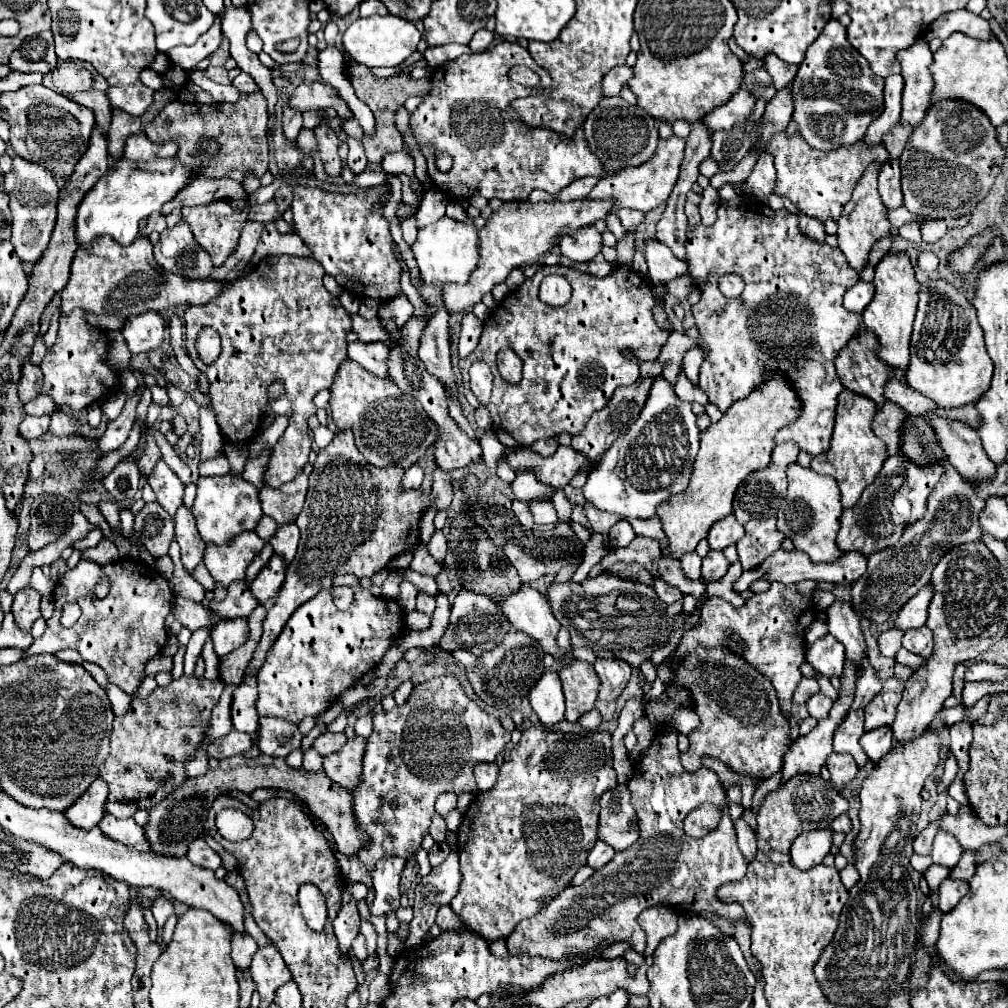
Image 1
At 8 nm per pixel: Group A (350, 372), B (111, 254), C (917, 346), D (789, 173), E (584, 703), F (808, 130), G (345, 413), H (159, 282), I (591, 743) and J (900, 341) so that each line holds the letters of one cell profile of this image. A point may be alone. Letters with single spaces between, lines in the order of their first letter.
A G
B H
C
D
E
F
I
J

